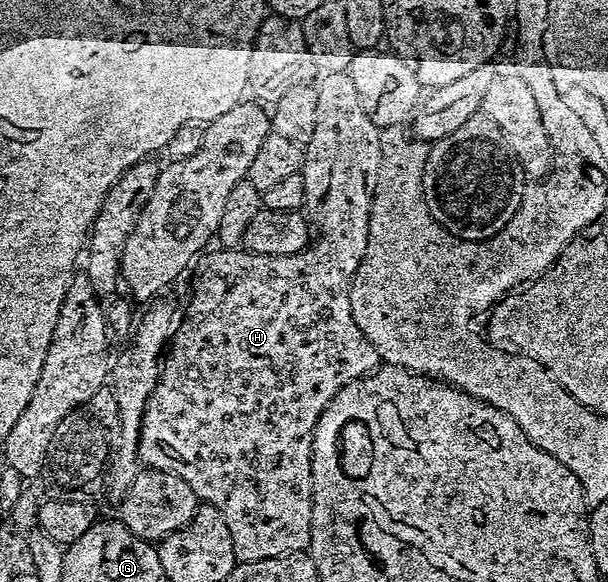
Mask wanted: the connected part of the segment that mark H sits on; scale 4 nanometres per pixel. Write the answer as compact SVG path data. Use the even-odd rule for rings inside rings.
M349 72L326 73L317 82L316 95L316 131L312 139L304 146L306 158L302 164L304 179L305 212L316 230L316 236L305 249L287 257L272 255L256 255L239 247L236 249L215 248L215 253L207 252L197 262L194 273L194 286L190 289L190 302L186 305L186 314L181 314L178 330L168 346L162 362L162 370L158 376L156 387L148 399L148 407L144 411L144 419L140 427L140 443L138 459L146 469L159 469L172 475L180 475L188 487L198 496L199 502L216 507L220 515L224 515L224 523L228 523L228 531L232 535L232 547L235 558L239 562L256 559L272 559L282 557L286 553L301 553L310 548L310 524L312 523L312 503L314 502L314 480L312 479L312 443L316 423L328 407L328 403L348 383L366 377L379 368L380 358L376 347L356 327L356 319L352 319L352 303L350 288L352 279L364 259L364 251L368 247L368 223L374 202L374 192L378 186L378 176L382 170L383 134L368 119L364 106L360 103L360 95L356 92L356 83L352 83Z

